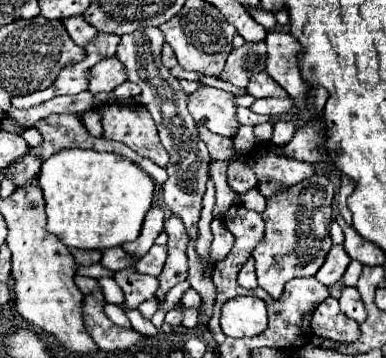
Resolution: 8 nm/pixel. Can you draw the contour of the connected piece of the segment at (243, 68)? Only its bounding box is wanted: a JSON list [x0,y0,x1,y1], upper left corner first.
[218,42,266,88]

